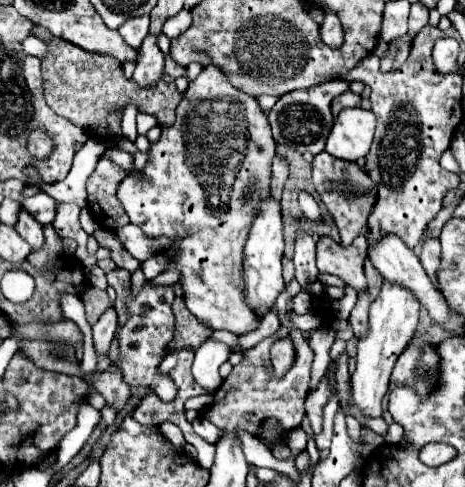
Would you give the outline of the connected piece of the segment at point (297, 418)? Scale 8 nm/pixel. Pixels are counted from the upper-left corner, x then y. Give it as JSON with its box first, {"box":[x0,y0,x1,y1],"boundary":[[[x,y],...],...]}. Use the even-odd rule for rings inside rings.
{"box":[205,326,313,434],"boundary":[[[283,326],[275,332],[273,336],[269,336],[267,340],[263,340],[261,344],[257,344],[255,348],[247,350],[241,364],[237,364],[233,368],[233,372],[227,376],[227,380],[223,382],[223,386],[215,392],[215,402],[207,408],[205,418],[211,420],[217,428],[225,430],[225,432],[233,432],[235,428],[241,428],[249,434],[259,434],[259,422],[263,418],[277,418],[279,424],[283,426],[283,430],[293,430],[301,424],[301,418],[305,416],[305,394],[309,392],[309,380],[311,380],[311,362],[313,362],[313,350],[309,346],[309,336],[311,331],[303,332],[298,330],[289,330]],[[289,338],[293,340],[293,348],[295,348],[295,364],[287,370],[287,374],[283,378],[275,378],[275,372],[271,372],[271,344],[275,344],[275,340],[283,340]]]}

